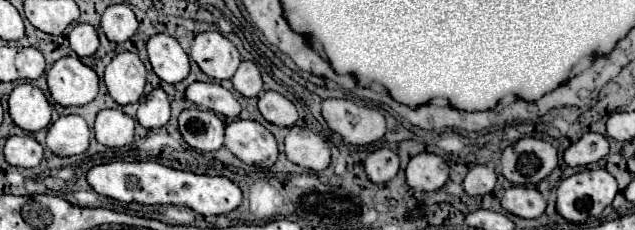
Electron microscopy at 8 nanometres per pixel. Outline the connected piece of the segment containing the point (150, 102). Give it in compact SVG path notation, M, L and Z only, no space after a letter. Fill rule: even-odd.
M153 89L149 95L145 95L139 101L137 121L145 129L159 129L159 127L163 127L169 121L169 115L171 115L171 107L169 107L167 93L163 89Z

